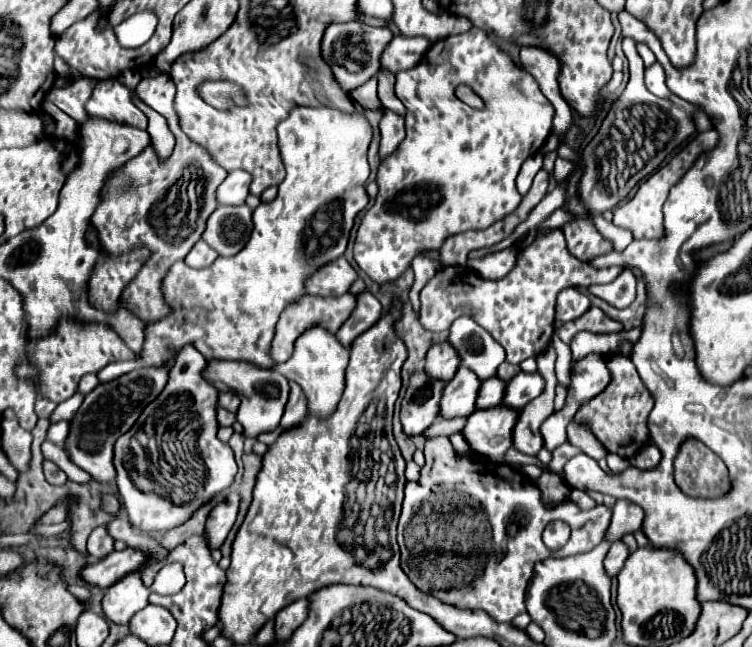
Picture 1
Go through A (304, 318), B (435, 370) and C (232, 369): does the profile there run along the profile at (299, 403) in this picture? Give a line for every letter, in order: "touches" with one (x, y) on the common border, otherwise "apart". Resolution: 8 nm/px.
A: apart
B: apart
C: touches (286, 402)

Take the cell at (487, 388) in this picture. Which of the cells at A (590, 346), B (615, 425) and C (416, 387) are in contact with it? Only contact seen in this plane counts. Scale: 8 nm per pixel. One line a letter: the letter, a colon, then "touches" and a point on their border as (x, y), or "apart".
A: apart
B: apart
C: apart

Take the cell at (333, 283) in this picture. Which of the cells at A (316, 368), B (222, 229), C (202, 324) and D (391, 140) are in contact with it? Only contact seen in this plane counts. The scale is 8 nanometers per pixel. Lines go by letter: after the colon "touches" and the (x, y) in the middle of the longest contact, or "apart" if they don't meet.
A: apart
B: apart
C: touches (318, 269)
D: apart

